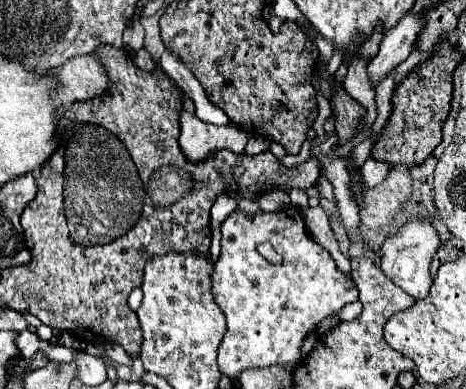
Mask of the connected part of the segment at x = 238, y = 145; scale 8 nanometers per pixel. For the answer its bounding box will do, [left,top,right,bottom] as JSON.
[180,109,248,161]

